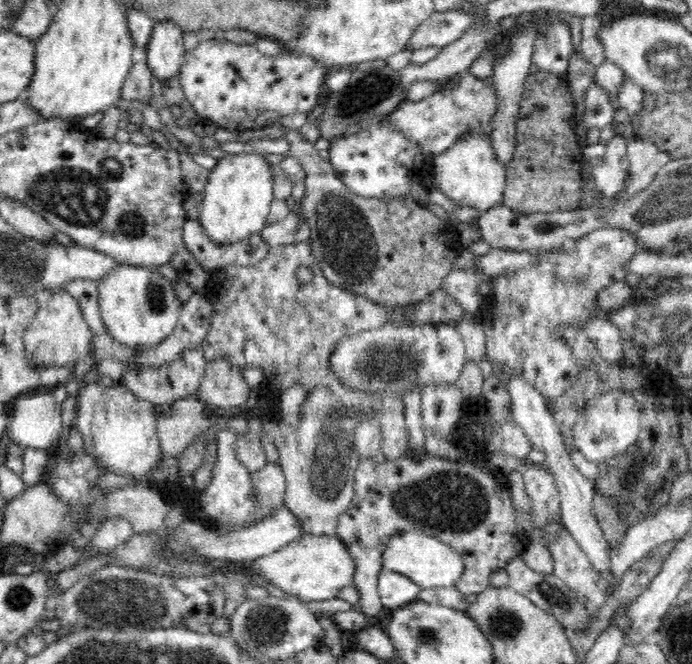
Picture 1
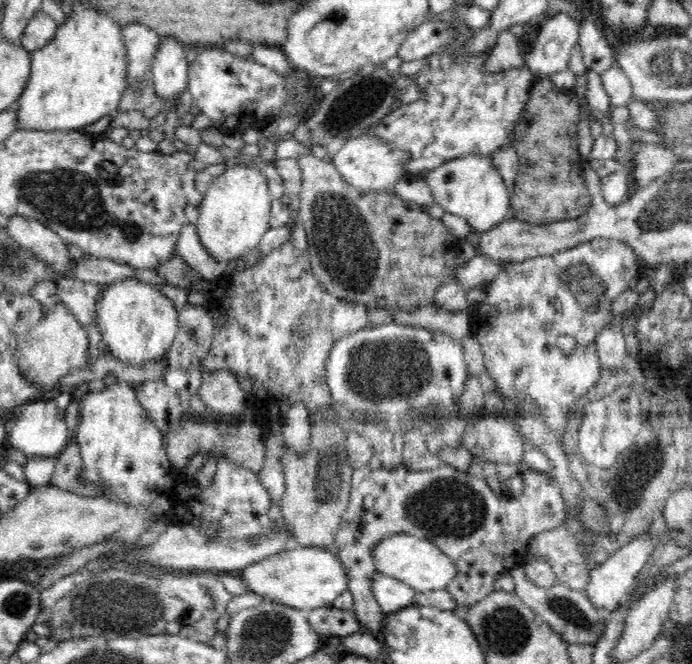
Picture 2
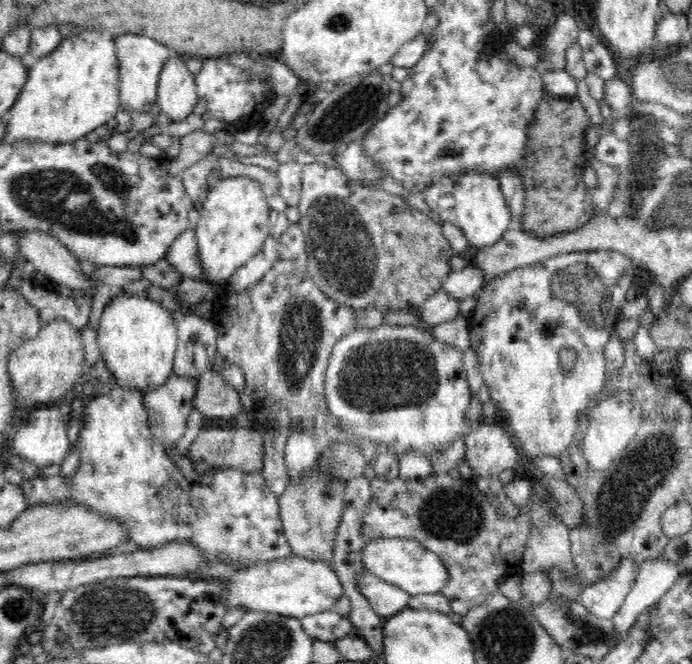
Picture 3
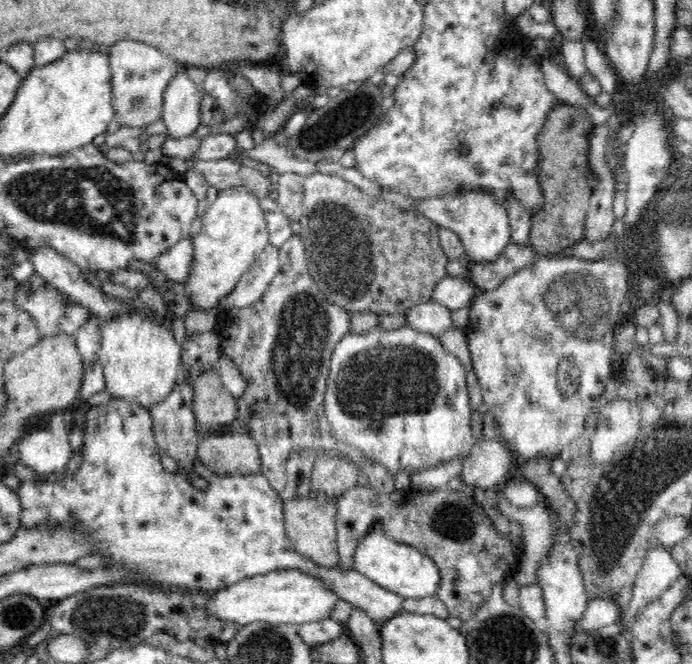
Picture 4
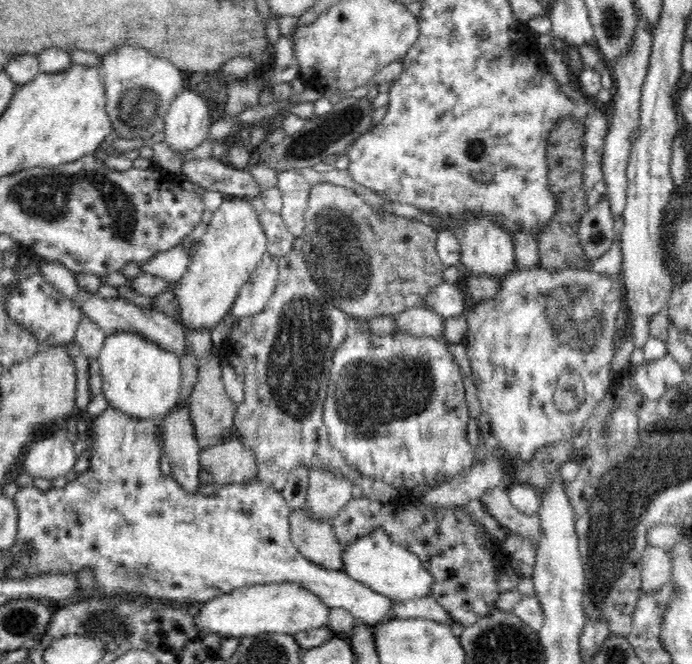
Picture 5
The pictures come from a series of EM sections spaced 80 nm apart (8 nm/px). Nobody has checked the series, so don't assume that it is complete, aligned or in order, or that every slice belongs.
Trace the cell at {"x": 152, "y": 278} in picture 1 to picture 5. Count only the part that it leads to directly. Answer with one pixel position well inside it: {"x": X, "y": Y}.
{"x": 139, "y": 378}

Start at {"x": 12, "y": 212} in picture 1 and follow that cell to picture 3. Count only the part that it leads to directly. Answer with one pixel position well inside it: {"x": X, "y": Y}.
{"x": 46, "y": 254}

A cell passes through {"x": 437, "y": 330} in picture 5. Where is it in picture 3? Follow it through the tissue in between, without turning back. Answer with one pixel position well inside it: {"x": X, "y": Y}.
{"x": 441, "y": 308}

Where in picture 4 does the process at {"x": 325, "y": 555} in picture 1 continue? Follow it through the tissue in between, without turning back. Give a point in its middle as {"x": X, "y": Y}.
{"x": 289, "y": 597}

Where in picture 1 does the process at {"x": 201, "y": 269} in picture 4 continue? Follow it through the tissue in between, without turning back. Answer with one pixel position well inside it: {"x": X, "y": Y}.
{"x": 237, "y": 203}

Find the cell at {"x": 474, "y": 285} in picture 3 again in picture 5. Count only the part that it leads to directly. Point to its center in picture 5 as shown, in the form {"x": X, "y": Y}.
{"x": 448, "y": 300}

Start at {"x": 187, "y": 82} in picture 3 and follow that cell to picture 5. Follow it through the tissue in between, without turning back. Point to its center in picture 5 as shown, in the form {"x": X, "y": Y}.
{"x": 189, "y": 119}

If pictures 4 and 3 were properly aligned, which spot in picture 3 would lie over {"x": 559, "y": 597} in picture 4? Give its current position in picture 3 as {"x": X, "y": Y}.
{"x": 559, "y": 597}

